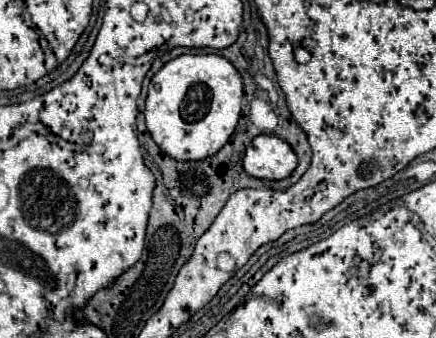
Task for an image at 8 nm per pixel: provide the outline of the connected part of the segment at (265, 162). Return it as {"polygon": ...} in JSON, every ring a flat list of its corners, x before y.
{"polygon":[[259,134,247,146,243,168,255,178,281,180,287,178,297,166,293,148,275,134]]}

